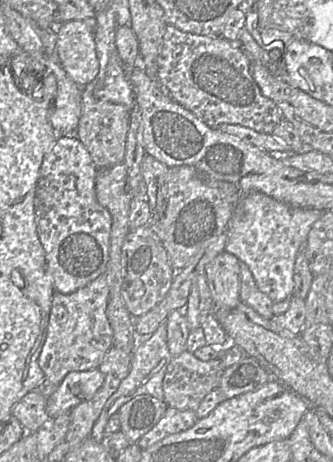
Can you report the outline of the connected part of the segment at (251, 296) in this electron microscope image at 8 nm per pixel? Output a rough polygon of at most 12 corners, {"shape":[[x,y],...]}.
{"shape":[[240,261],[240,299],[260,316],[272,319],[274,302],[259,290]]}

